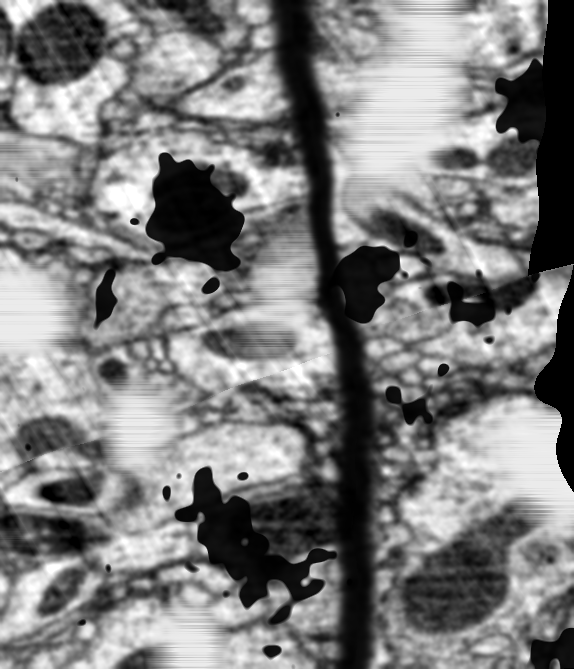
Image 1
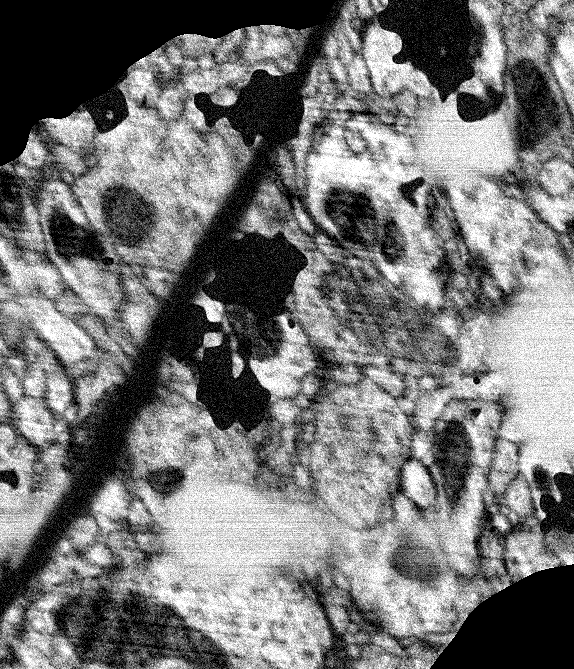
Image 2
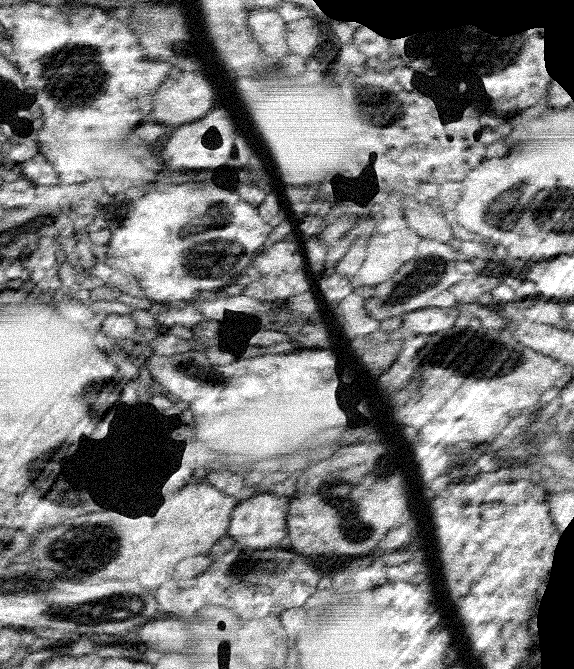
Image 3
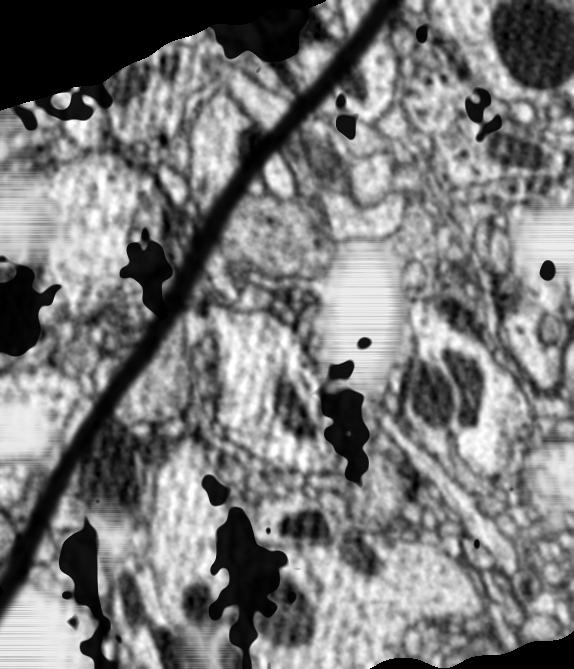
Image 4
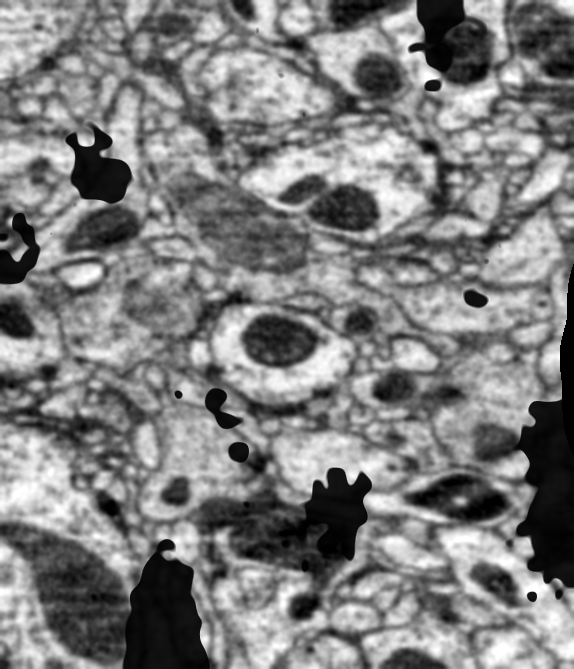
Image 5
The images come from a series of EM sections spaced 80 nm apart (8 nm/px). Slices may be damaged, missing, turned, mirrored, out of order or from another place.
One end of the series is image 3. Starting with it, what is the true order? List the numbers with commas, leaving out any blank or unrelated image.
3, 4, 1, 2, 5

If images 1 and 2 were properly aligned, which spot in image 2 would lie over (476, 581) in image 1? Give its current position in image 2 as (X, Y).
(126, 643)

